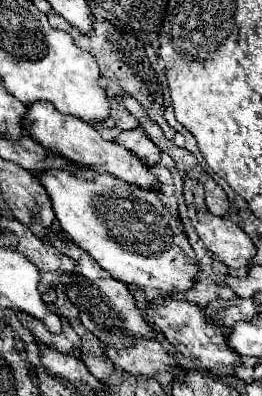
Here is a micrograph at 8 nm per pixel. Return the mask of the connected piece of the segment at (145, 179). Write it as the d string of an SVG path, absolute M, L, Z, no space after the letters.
M40 101L40 103L32 103L26 107L26 117L24 117L24 129L26 133L38 141L42 147L60 153L62 157L82 165L82 167L90 167L94 171L108 171L132 185L140 185L144 189L156 189L156 179L154 175L148 171L148 167L136 159L128 149L120 147L118 143L106 141L92 123L84 123L82 119L74 119L72 115L64 115L64 113L56 113L52 103L48 101Z

